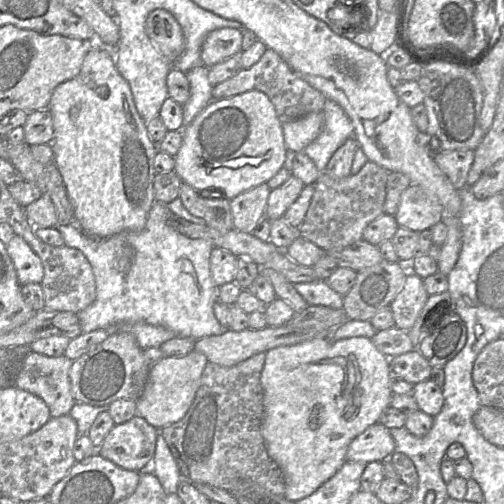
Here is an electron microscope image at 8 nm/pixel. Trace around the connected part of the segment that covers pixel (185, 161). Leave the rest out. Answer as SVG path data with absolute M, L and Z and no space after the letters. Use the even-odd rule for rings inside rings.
M258 90L213 100L181 131L183 142L174 156L176 174L182 182L198 192L206 189L220 190L228 200L271 179L283 167L288 151L284 141L283 123L269 97Z

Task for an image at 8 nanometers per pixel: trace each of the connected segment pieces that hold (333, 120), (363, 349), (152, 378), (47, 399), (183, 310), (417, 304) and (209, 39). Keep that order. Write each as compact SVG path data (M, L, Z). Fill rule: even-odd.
M326 100L322 110L324 125L319 136L303 149L314 162L319 172L323 172L334 152L344 142L354 136L351 120L344 110L333 100Z
M352 337L337 341L327 338L314 338L294 345L278 346L268 350L264 367L261 372L261 386L263 389L263 421L262 435L269 457L281 468L285 478L285 498L296 502L314 493L323 483L333 477L346 462L346 453L351 441L364 432L369 426L380 423L381 417L390 407L393 395L391 389L390 359L377 350L371 339L366 337Z
M193 350L184 356L163 357L153 364L142 395L137 400L137 415L157 430L181 420L194 401L207 363L204 354Z
M29 352L13 385L40 397L48 406L52 418L68 415L76 403L69 377L72 363L65 355L48 357Z
M155 201L141 231L124 231L106 239L99 239L85 234L76 223L58 224L56 228L61 233L66 246L79 249L88 259L96 281L96 299L85 309L77 313L83 333L98 329L106 329L116 323L145 322L151 325L164 326L174 331L178 337L194 340L202 337L221 335L226 329L214 315L213 306L218 300L218 287L215 285L210 271L210 253L214 247L205 239L189 238L171 226L168 220L174 215L166 205ZM122 255L131 257L127 270L118 271L115 260Z
M409 271L403 289L390 304L395 320L394 327L403 331L411 329L428 297L429 294L423 285L423 279Z
M219 28L207 34L201 50L202 65L211 67L242 51L243 31Z

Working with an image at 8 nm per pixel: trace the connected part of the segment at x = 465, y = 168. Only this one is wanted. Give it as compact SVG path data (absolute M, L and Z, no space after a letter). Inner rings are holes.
M474 150L440 152L433 157L455 189L460 190L467 185L468 173L475 158Z

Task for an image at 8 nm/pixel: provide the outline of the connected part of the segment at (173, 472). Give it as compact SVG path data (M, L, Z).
M160 431L157 435L154 458L148 470L151 470L158 478L167 494L177 492L178 484L183 477L178 463Z

